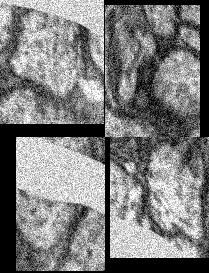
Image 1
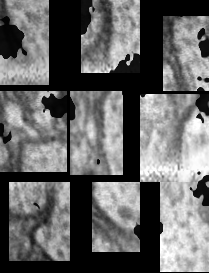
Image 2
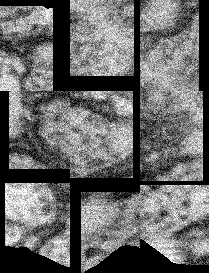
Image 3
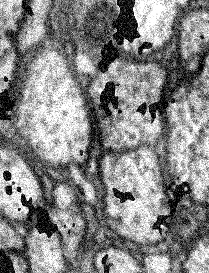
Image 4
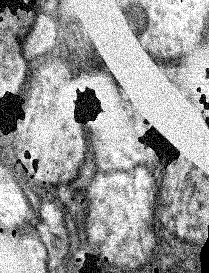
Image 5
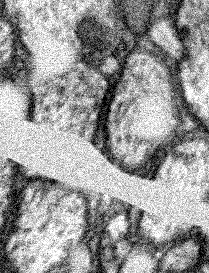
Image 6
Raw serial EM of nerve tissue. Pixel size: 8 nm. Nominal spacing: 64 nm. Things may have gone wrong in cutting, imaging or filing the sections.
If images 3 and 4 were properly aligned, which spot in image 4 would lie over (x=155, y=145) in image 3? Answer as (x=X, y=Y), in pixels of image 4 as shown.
(x=48, y=35)

